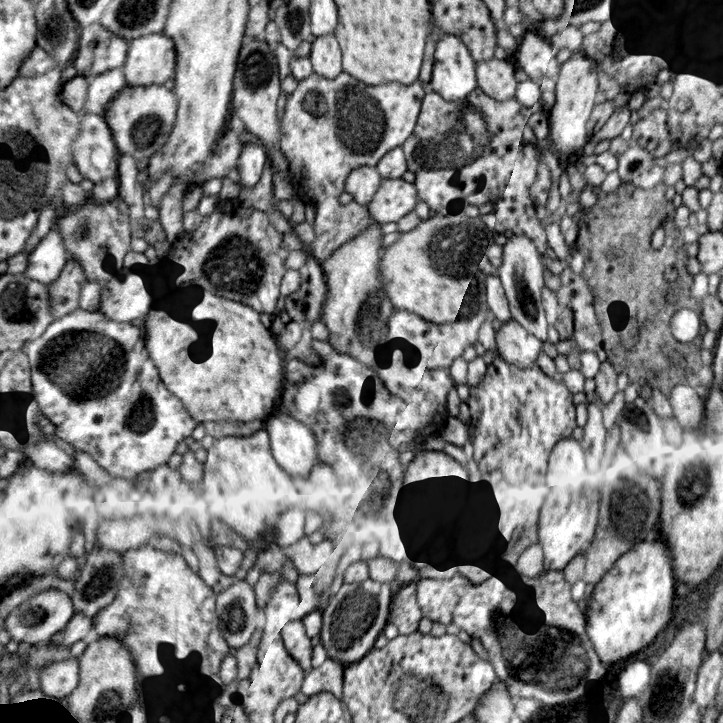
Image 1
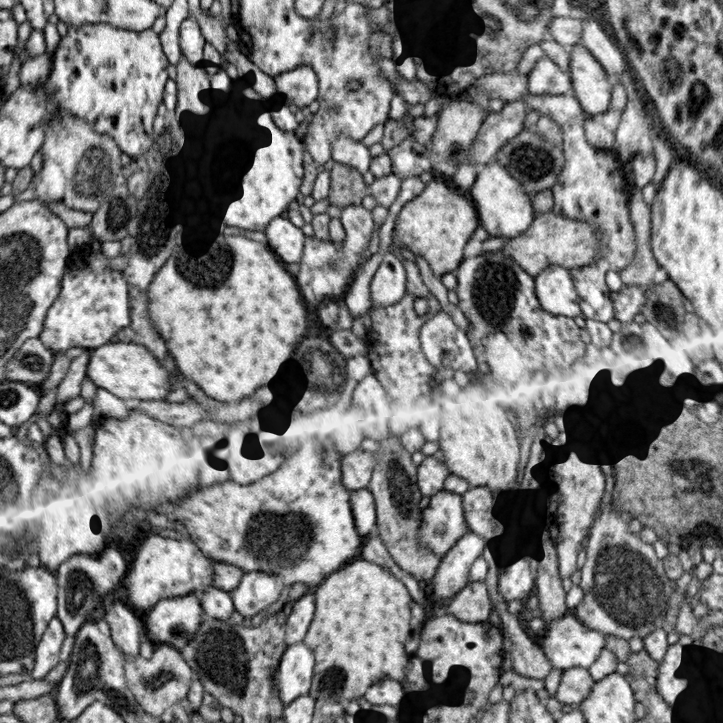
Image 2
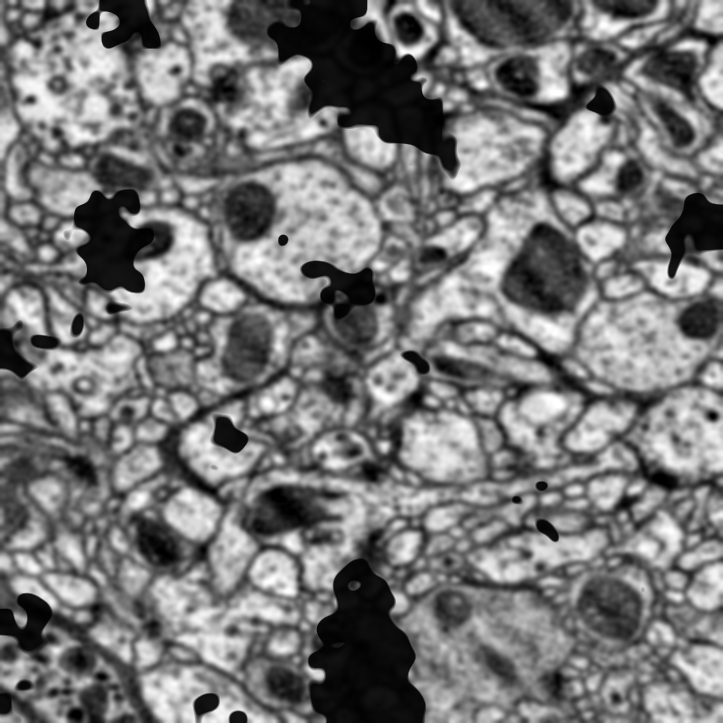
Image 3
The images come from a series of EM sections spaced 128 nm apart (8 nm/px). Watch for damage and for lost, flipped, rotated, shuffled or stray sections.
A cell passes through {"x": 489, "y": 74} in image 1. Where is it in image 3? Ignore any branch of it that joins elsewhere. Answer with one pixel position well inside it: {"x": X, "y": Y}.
{"x": 605, "y": 491}

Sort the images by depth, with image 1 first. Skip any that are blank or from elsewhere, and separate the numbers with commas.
1, 3, 2

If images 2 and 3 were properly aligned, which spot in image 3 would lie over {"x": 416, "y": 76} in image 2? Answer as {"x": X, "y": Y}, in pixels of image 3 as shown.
{"x": 62, "y": 447}

